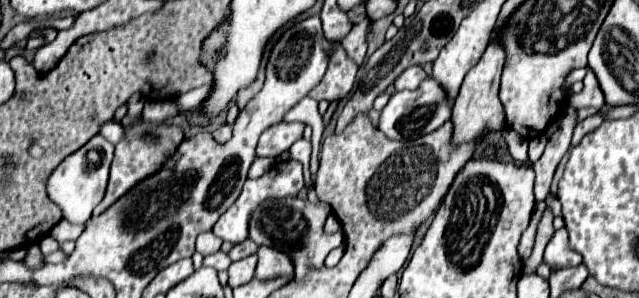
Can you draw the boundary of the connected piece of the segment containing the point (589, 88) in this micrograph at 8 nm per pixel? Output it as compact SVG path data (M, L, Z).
M587 71L585 79L583 79L583 91L577 93L577 95L571 95L569 97L569 105L575 107L575 109L581 109L581 107L601 109L605 105L603 93L599 91L599 83L597 83L593 71Z

